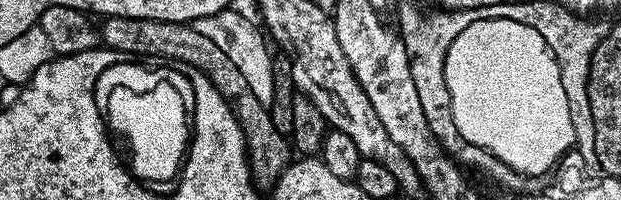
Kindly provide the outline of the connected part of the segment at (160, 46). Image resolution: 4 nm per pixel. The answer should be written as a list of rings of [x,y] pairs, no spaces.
[[[107,17],[101,23],[101,39],[106,46],[112,47],[117,53],[135,51],[139,57],[155,57],[158,51],[192,51],[195,55],[211,54],[211,59],[219,68],[210,72],[209,78],[215,82],[219,92],[233,104],[233,110],[240,118],[243,126],[243,136],[247,138],[249,148],[249,162],[252,172],[263,179],[274,180],[289,162],[287,156],[288,140],[274,128],[270,110],[253,97],[249,85],[245,85],[245,77],[237,70],[237,65],[228,63],[220,51],[213,50],[211,42],[201,33],[195,31],[194,26],[185,23],[168,23],[157,19],[126,19],[125,17]]]

